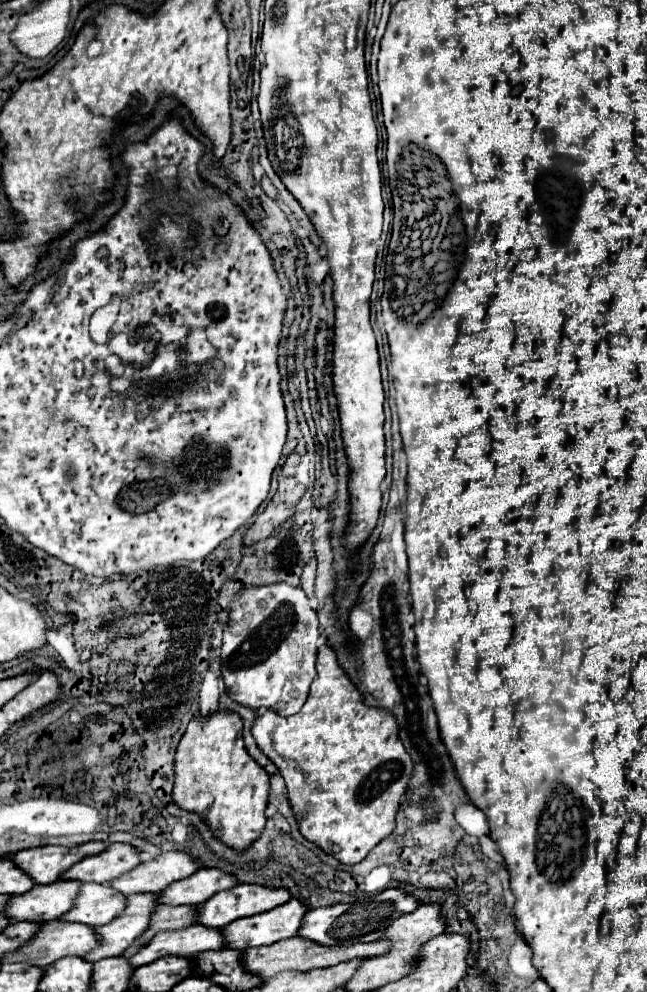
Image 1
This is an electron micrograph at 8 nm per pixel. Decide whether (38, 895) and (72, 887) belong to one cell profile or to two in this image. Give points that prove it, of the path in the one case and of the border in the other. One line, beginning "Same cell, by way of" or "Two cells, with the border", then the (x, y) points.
Same cell, by way of (55, 893)

